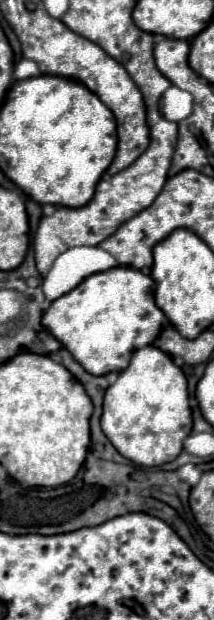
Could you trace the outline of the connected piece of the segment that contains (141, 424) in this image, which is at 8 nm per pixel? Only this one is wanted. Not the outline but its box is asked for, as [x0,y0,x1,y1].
[102,346,192,466]

